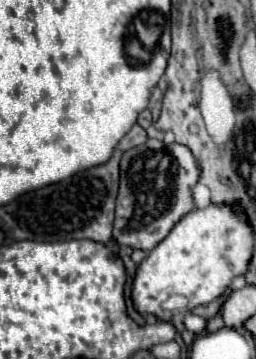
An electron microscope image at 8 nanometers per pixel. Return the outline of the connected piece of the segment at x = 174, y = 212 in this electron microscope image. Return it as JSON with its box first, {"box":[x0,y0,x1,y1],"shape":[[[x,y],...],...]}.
{"box":[113,139,201,251],"shape":[[[147,139],[143,145],[137,145],[123,153],[119,163],[119,193],[117,193],[117,209],[115,209],[115,227],[113,237],[119,245],[129,245],[133,249],[151,251],[159,241],[167,237],[173,225],[193,209],[193,193],[191,187],[199,181],[201,167],[197,165],[189,147],[181,143],[165,145],[159,139]]]}

